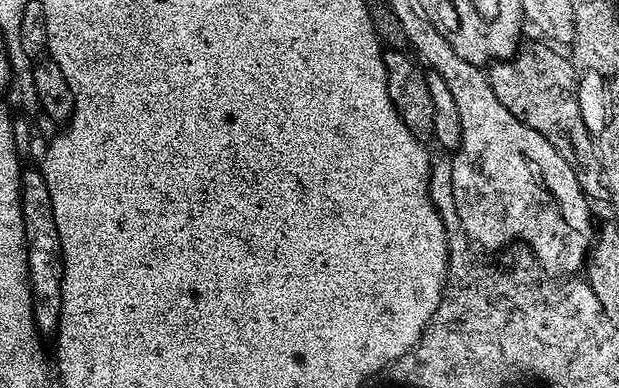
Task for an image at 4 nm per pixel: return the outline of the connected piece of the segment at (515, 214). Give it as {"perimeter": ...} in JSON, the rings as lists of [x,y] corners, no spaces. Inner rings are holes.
{"perimeter":[[[424,18],[417,19],[401,21],[405,39],[408,44],[410,40],[409,47],[421,63],[444,78],[456,106],[460,106],[462,144],[452,156],[452,190],[454,210],[462,231],[482,250],[502,248],[513,240],[523,240],[527,244],[523,245],[547,273],[562,278],[581,273],[596,239],[596,227],[590,217],[591,201],[583,192],[572,166],[556,150],[556,146],[544,138],[544,134],[536,134],[532,126],[505,108],[504,102],[500,102],[492,90],[489,75],[479,65],[464,62],[464,58],[460,58],[460,54],[444,42],[444,34],[440,34],[434,24],[429,24]]]}

